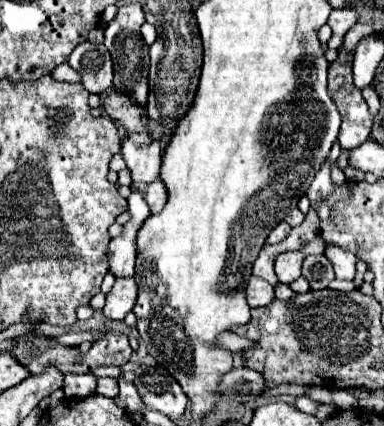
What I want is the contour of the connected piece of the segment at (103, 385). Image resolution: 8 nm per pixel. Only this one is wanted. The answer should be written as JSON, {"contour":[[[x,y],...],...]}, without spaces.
{"contour":[[[103,377],[97,381],[97,393],[105,395],[105,397],[117,397],[119,395],[119,387],[117,387],[117,379],[111,377]]]}

